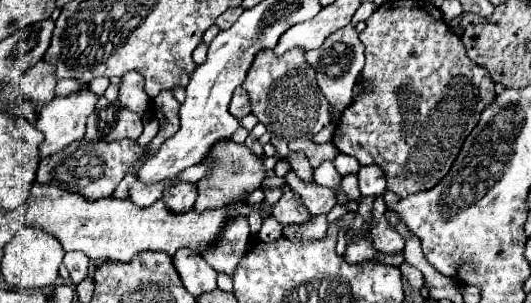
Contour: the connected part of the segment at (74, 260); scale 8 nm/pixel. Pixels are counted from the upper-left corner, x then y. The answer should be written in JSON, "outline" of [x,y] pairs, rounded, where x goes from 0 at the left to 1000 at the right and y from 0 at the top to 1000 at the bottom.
{"outline":[[[153,828],[124,832],[119,851],[119,871],[141,941],[149,941],[168,908],[168,868],[171,855],[164,855],[164,842],[156,842]]]}

